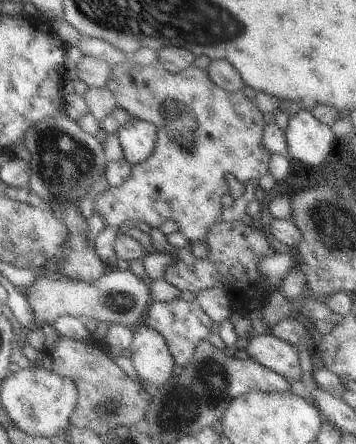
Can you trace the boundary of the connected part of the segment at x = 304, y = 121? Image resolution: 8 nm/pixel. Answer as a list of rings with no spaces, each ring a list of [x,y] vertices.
[[[306,109],[294,113],[285,129],[289,158],[316,166],[337,148],[337,137],[331,126],[322,124]]]

